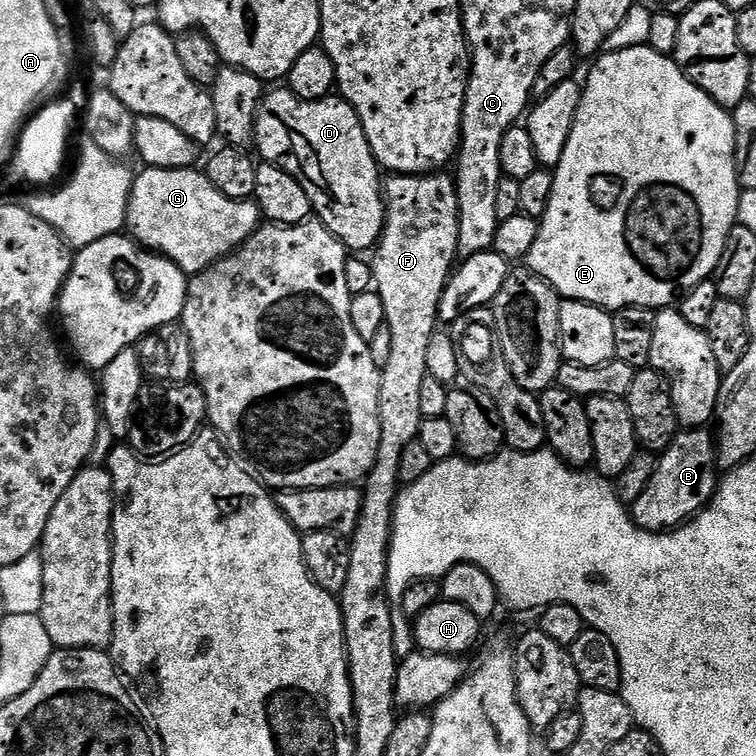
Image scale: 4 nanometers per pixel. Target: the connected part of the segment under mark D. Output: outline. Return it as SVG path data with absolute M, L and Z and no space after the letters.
M280 86L277 92L269 91L264 97L264 103L260 105L260 113L256 116L256 142L255 151L260 151L259 159L269 164L276 164L282 170L286 170L306 190L306 194L312 203L312 210L315 219L324 224L344 244L344 247L356 254L364 254L364 251L375 249L380 243L381 236L384 235L384 213L386 211L386 201L384 199L384 189L382 187L382 169L377 164L374 154L370 150L370 142L366 142L366 134L362 122L358 118L356 111L350 107L348 101L343 98L329 98L327 100L303 100L298 98L293 92L289 92L287 87Z

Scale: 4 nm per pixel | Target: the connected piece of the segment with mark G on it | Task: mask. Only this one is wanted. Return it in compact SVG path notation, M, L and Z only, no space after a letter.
M150 168L137 171L128 203L127 231L141 248L165 256L186 274L195 274L217 264L252 237L261 227L260 208L252 200L231 200L222 194L203 171L191 168Z

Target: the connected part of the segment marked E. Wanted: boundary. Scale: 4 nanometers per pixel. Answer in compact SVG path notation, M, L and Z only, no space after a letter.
M651 46L642 48L631 48L630 50L618 50L617 52L605 51L603 55L595 61L596 69L588 76L588 84L583 85L584 93L582 102L578 106L578 114L574 118L574 130L570 130L570 142L566 142L566 150L562 150L562 162L552 172L554 178L554 194L550 194L550 206L546 210L543 220L540 221L538 238L534 238L534 246L530 246L530 254L526 258L531 271L537 276L541 276L553 290L560 293L565 300L581 300L587 304L593 304L599 308L615 310L617 308L650 308L653 310L668 310L673 307L681 298L694 286L698 286L703 280L709 279L719 269L720 259L724 256L726 242L730 238L730 230L736 222L738 214L738 202L740 201L741 186L736 177L736 143L734 142L734 122L731 115L720 105L716 104L704 91L701 90L690 77L676 65L672 56L663 56L660 52L654 51Z

